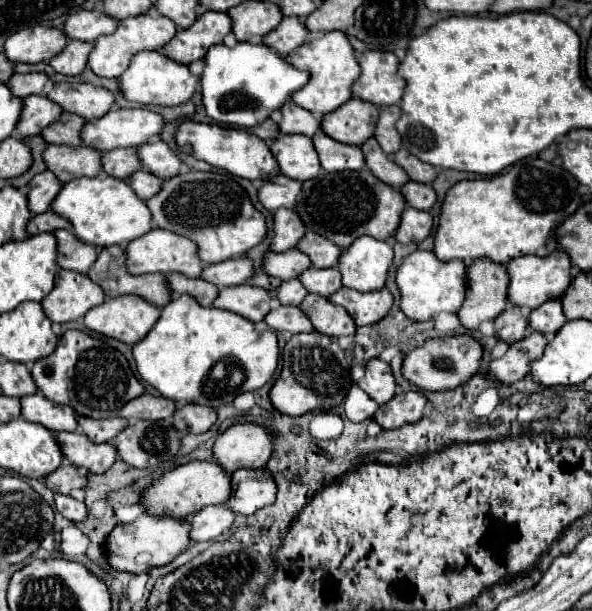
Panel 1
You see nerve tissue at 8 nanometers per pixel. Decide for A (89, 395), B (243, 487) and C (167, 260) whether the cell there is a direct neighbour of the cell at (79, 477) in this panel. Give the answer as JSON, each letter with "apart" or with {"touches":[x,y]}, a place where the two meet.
{"A":"apart","B":"apart","C":"apart"}

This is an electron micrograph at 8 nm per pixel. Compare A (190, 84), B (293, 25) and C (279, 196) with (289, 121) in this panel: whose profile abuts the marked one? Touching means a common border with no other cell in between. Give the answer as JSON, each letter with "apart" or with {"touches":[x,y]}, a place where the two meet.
{"A":"apart","B":"apart","C":"apart"}

